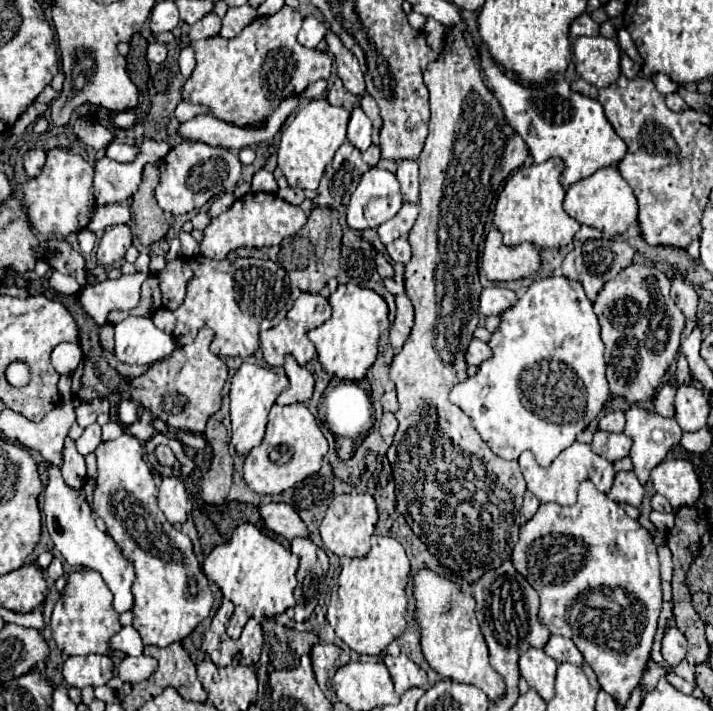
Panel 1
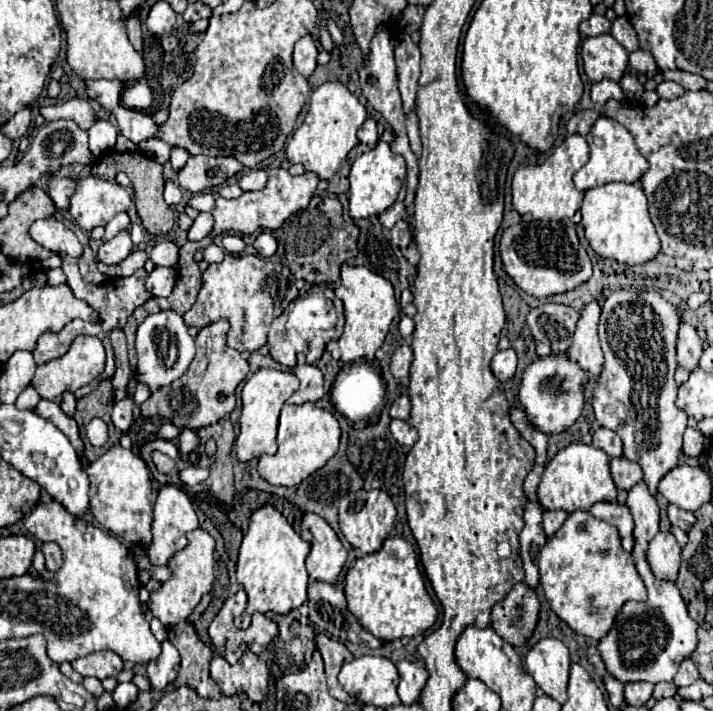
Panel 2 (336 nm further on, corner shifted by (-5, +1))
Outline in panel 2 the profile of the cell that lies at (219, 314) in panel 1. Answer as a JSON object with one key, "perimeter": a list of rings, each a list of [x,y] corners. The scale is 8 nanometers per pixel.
{"perimeter":[[[225,254],[223,262],[211,264],[203,272],[203,284],[201,284],[197,302],[185,312],[183,318],[185,318],[187,326],[197,326],[197,328],[209,326],[209,324],[217,322],[219,318],[227,318],[229,324],[231,324],[227,344],[231,348],[239,350],[239,352],[255,352],[267,342],[269,326],[267,326],[265,318],[271,316],[271,320],[273,320],[273,318],[277,318],[283,312],[283,302],[285,302],[285,296],[287,296],[289,290],[291,290],[291,270],[287,266],[283,266],[279,262],[273,262],[271,258],[265,258],[265,256],[259,256],[259,254],[253,254],[253,256],[247,256],[247,254],[241,254],[241,256]]]}

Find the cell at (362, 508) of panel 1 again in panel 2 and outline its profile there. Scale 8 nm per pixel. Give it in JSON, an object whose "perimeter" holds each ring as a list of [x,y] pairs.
{"perimeter":[[[357,490],[347,494],[341,504],[339,504],[339,526],[343,536],[347,538],[347,542],[361,550],[363,554],[371,554],[377,552],[383,544],[383,540],[387,538],[387,534],[393,528],[397,516],[397,508],[391,500],[391,496],[383,490]]]}

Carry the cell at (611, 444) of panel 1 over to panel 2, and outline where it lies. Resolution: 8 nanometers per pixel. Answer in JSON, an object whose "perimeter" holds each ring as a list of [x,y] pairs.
{"perimeter":[[[627,458],[611,460],[611,474],[613,474],[613,480],[615,480],[617,488],[623,488],[627,492],[643,480],[641,466],[637,462],[627,460]]]}

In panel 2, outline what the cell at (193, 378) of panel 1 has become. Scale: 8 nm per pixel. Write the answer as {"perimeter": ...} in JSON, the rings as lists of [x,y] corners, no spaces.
{"perimeter":[[[217,320],[199,330],[195,338],[197,354],[189,370],[169,388],[161,388],[161,392],[151,394],[151,398],[141,404],[143,418],[161,418],[169,420],[177,428],[199,430],[203,426],[217,424],[223,416],[235,410],[235,388],[249,374],[249,362],[241,352],[227,346],[227,330],[227,320]]]}

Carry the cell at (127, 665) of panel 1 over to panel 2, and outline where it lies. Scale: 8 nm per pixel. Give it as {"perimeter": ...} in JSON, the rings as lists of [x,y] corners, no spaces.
{"perimeter":[[[165,640],[159,658],[151,660],[147,666],[147,676],[151,680],[151,686],[155,690],[165,690],[165,686],[177,678],[179,662],[181,662],[181,656],[177,648],[169,640]]]}

